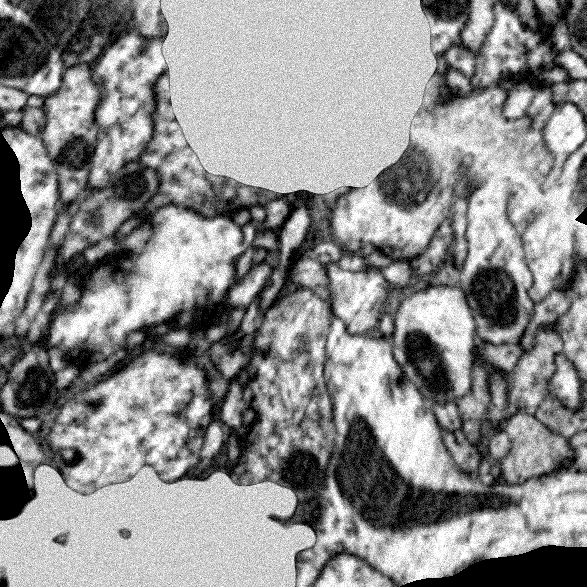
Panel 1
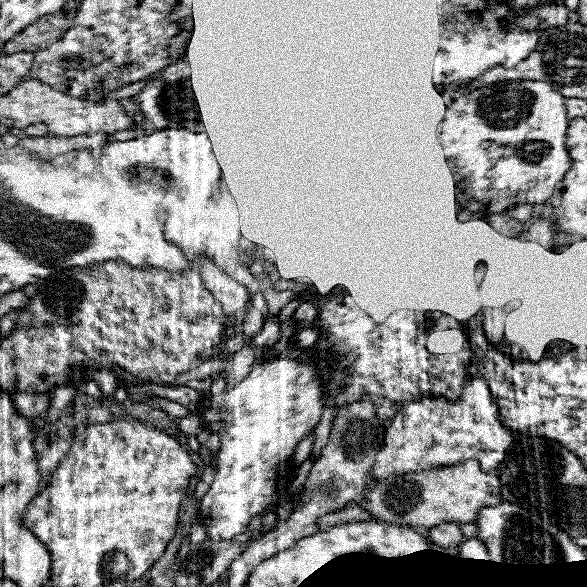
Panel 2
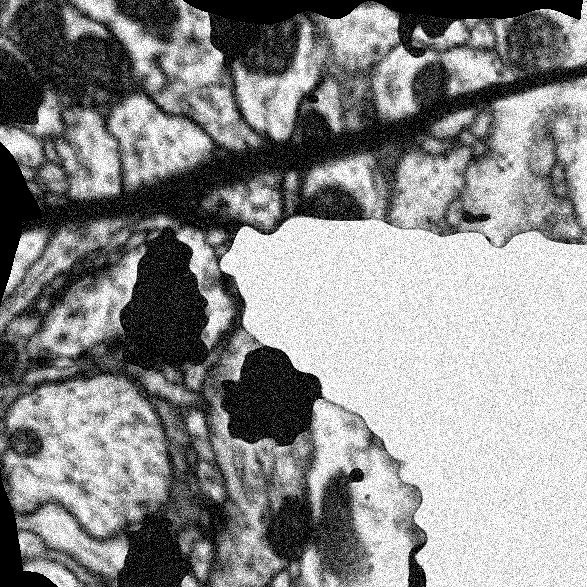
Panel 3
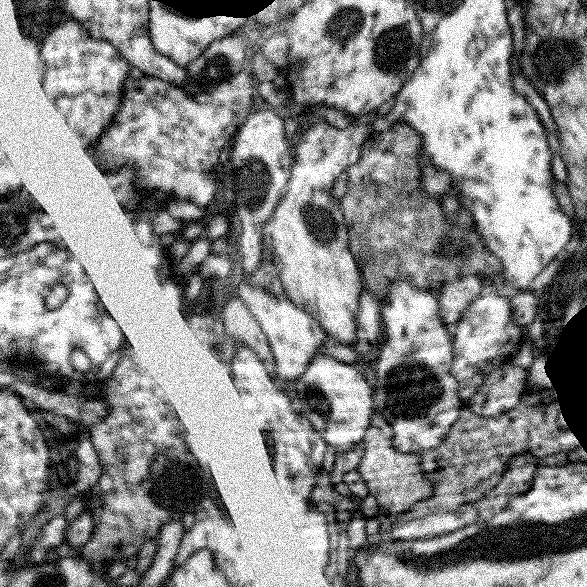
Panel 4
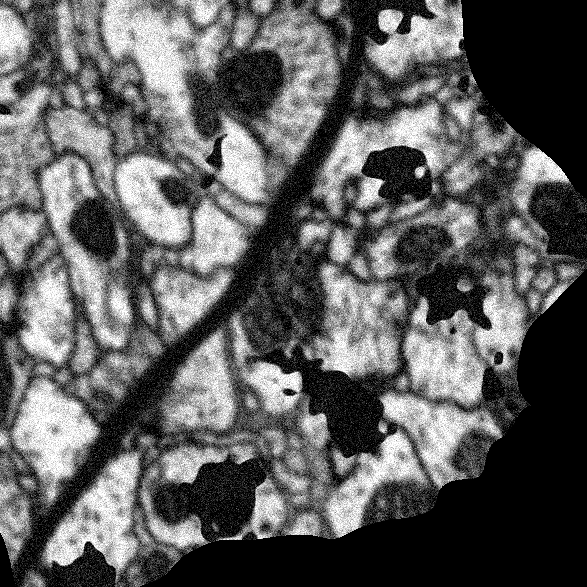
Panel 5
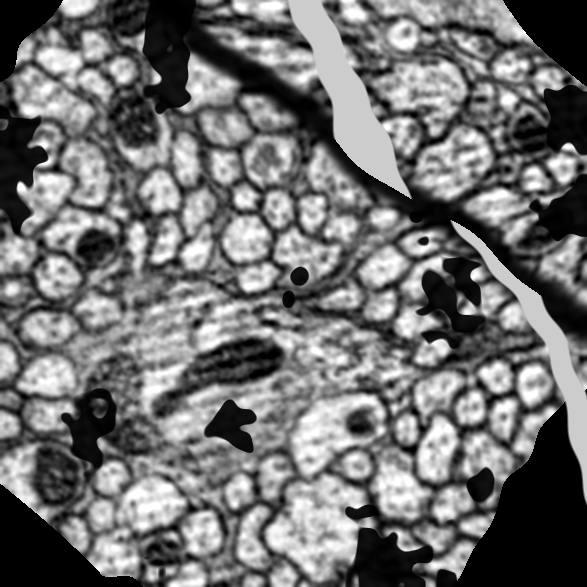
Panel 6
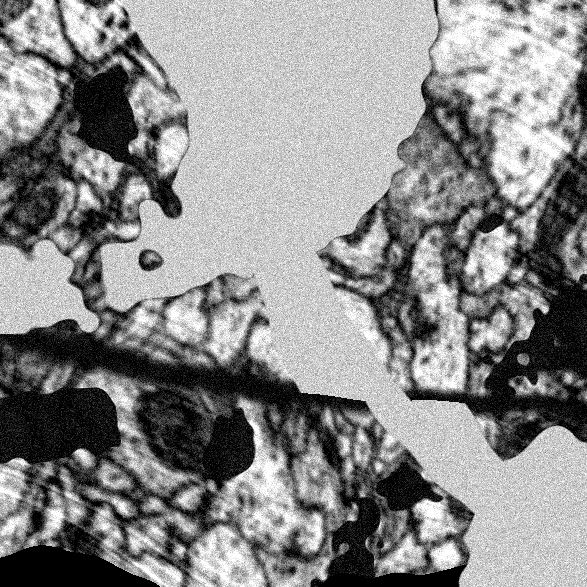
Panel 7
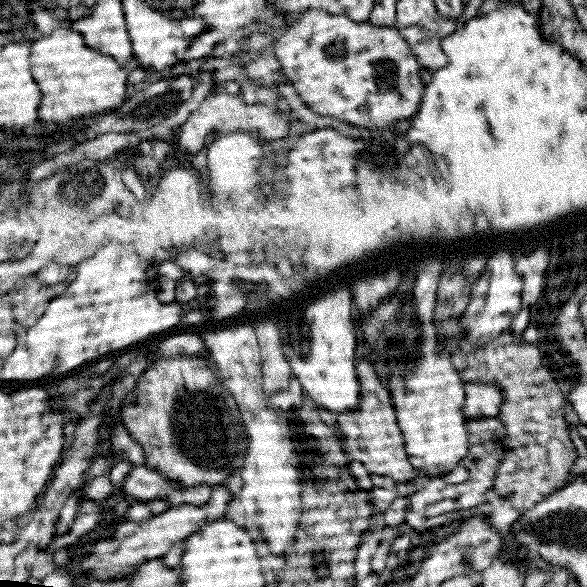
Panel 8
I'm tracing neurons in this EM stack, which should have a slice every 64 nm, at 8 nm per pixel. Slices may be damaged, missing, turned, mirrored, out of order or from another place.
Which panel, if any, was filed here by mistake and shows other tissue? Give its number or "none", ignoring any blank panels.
6

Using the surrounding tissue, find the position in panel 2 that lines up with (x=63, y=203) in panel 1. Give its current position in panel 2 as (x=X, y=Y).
(x=348, y=517)

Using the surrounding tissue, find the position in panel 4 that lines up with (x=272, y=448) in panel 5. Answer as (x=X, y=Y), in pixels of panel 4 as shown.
(x=284, y=89)

